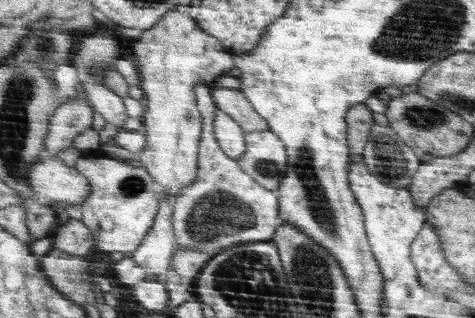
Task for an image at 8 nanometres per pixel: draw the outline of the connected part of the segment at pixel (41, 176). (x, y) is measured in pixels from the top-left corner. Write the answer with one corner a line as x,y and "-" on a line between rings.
47,153
30,168
28,183
32,183
44,204
65,202
81,207
84,200
92,195
90,179
84,177
75,165
67,165

